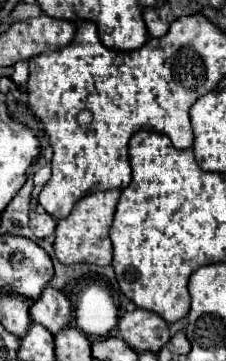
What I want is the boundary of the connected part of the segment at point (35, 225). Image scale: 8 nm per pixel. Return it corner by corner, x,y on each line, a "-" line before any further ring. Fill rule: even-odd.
41,211
31,217
29,227
31,227
33,235
37,235
37,237
51,237
55,233
55,219
49,213

